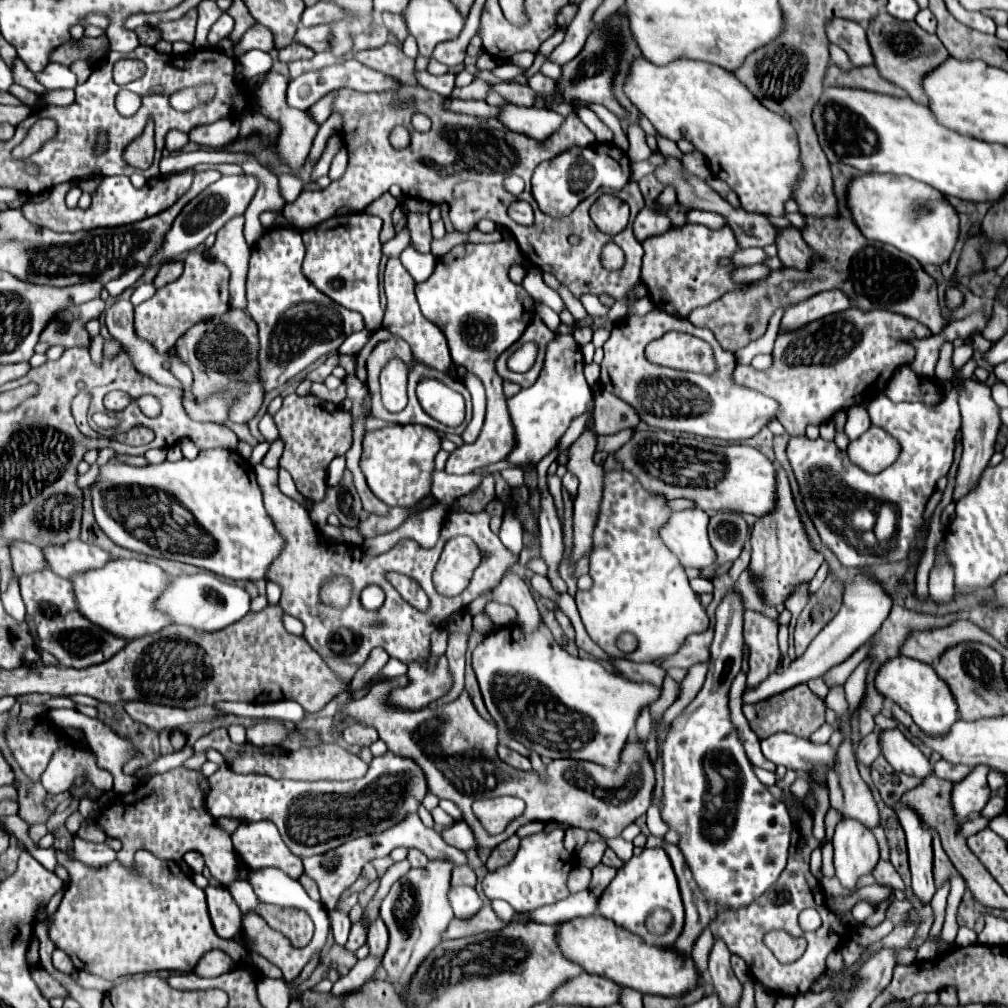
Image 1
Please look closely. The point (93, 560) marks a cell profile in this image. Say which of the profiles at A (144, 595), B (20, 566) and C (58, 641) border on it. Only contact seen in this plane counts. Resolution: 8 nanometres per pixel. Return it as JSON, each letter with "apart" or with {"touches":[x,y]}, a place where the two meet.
{"A":{"touches":[90,569]},"B":{"touches":[44,557]},"C":{"touches":[56,573]}}

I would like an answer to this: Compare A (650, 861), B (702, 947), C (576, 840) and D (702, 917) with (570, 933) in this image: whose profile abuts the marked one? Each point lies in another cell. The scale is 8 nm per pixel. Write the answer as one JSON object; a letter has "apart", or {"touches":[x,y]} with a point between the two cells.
{"A":{"touches":[634,933]},"B":{"touches":[695,968]},"C":"apart","D":{"touches":[680,953]}}

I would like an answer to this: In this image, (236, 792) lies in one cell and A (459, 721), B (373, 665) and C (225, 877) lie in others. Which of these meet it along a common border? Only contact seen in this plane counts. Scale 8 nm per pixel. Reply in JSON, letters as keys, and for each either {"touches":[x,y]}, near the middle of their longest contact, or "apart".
{"A":{"touches":[415,763]},"B":"apart","C":{"touches":[205,800]}}

